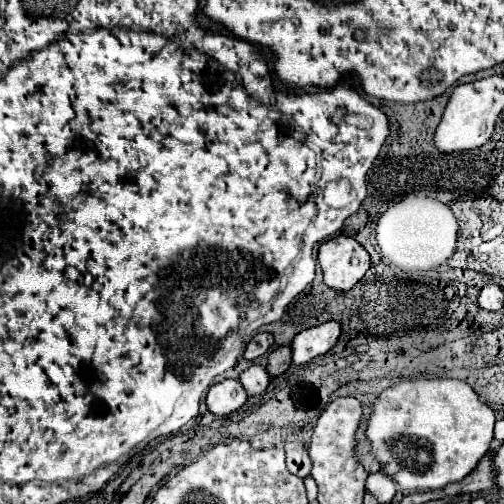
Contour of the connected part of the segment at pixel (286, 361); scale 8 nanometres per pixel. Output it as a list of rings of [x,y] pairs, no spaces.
[[[278,347],[268,355],[268,363],[266,363],[266,371],[270,377],[278,377],[282,375],[288,367],[292,365],[292,351],[290,347]]]

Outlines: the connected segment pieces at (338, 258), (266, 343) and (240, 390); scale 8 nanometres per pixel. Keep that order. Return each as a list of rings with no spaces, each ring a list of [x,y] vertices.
[[[332,237],[318,249],[324,283],[336,291],[352,289],[370,269],[368,251],[352,237]]]
[[[256,333],[256,335],[252,337],[252,341],[246,345],[242,357],[248,359],[248,361],[254,361],[254,359],[266,355],[268,349],[272,347],[272,343],[274,343],[274,337],[272,337],[270,333]]]
[[[224,379],[210,387],[206,395],[206,407],[214,415],[228,415],[246,403],[246,391],[236,379]]]

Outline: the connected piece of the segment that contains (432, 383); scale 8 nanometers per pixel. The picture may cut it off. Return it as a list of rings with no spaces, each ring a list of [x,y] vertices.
[[[414,379],[414,381],[400,381],[398,385],[392,385],[388,389],[384,389],[380,393],[380,397],[374,399],[372,403],[372,413],[368,417],[368,425],[366,425],[366,441],[370,443],[370,449],[372,449],[372,455],[380,461],[382,469],[386,475],[390,475],[406,493],[412,493],[412,491],[436,491],[436,489],[444,489],[448,483],[452,481],[462,481],[474,467],[476,463],[488,453],[488,447],[490,447],[490,441],[492,441],[492,431],[494,431],[494,423],[496,423],[496,413],[490,405],[486,405],[484,401],[480,401],[480,397],[474,393],[474,389],[466,383],[466,381],[460,381],[460,379]]]

